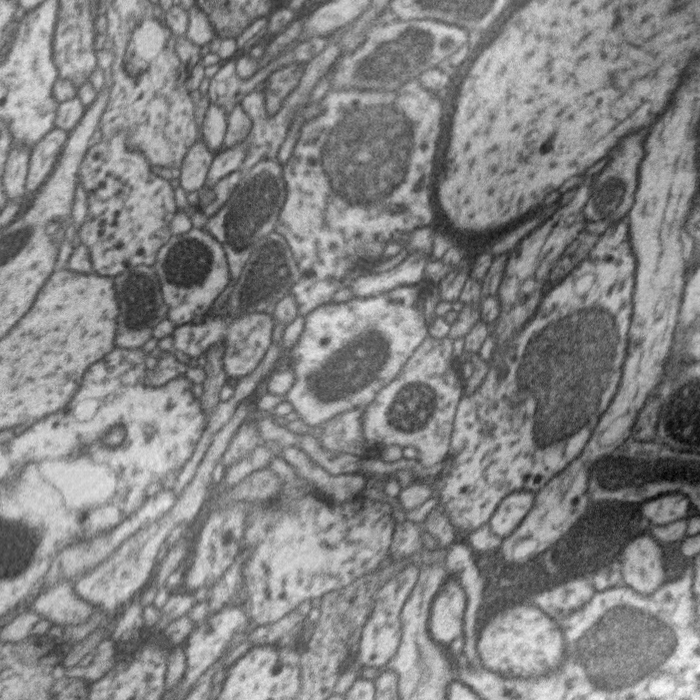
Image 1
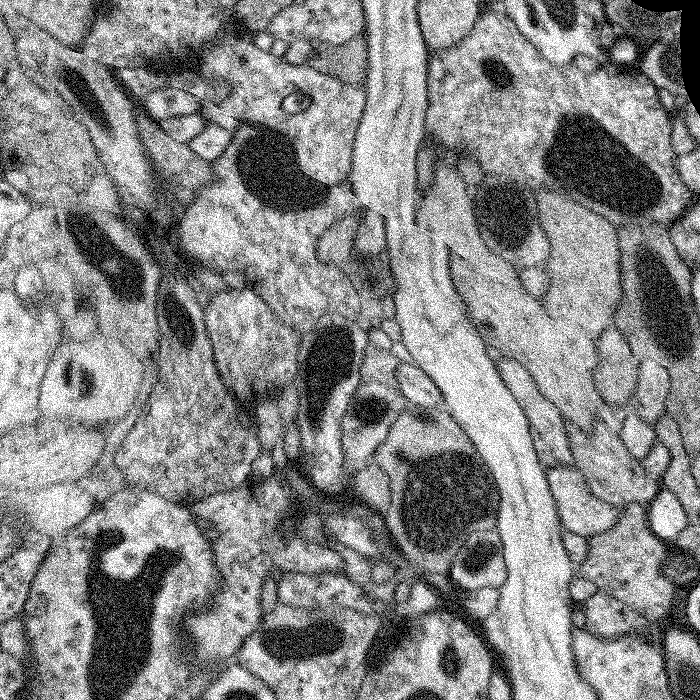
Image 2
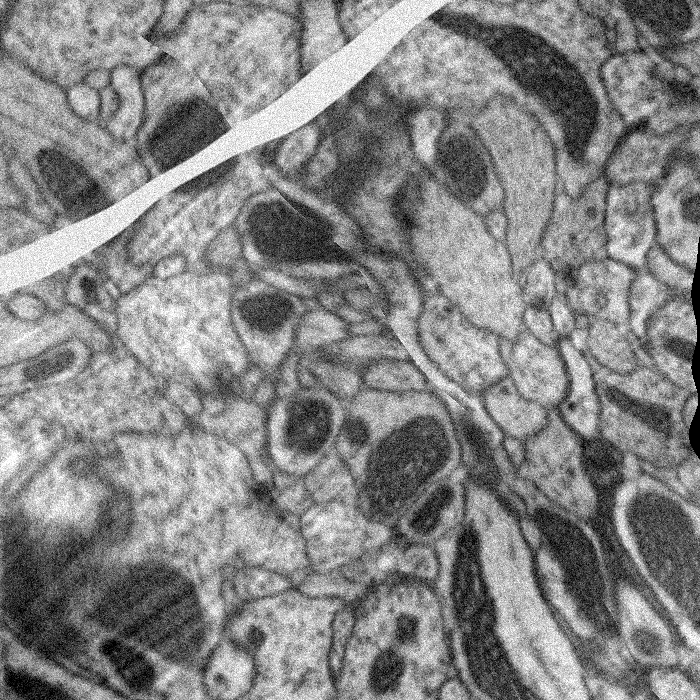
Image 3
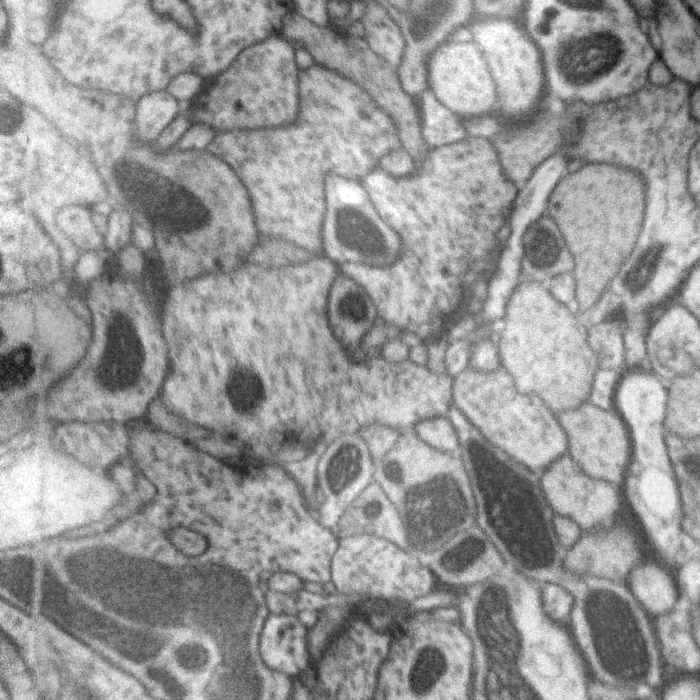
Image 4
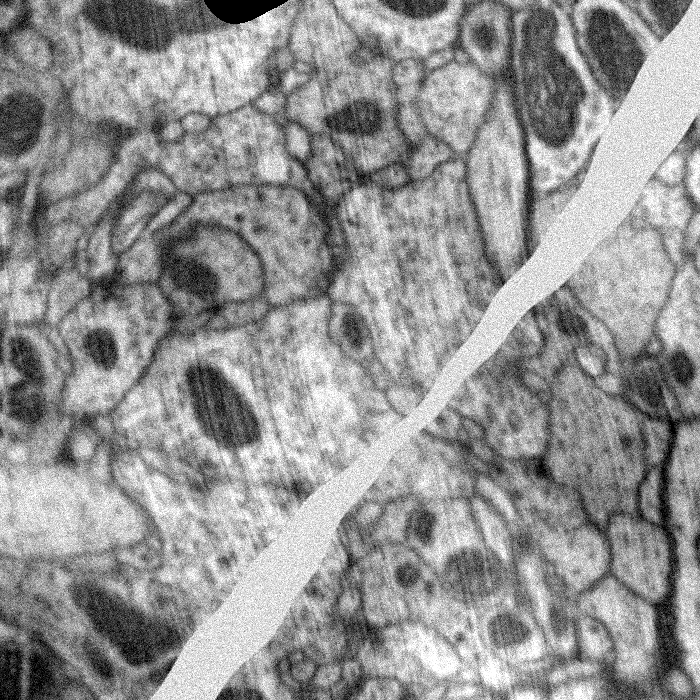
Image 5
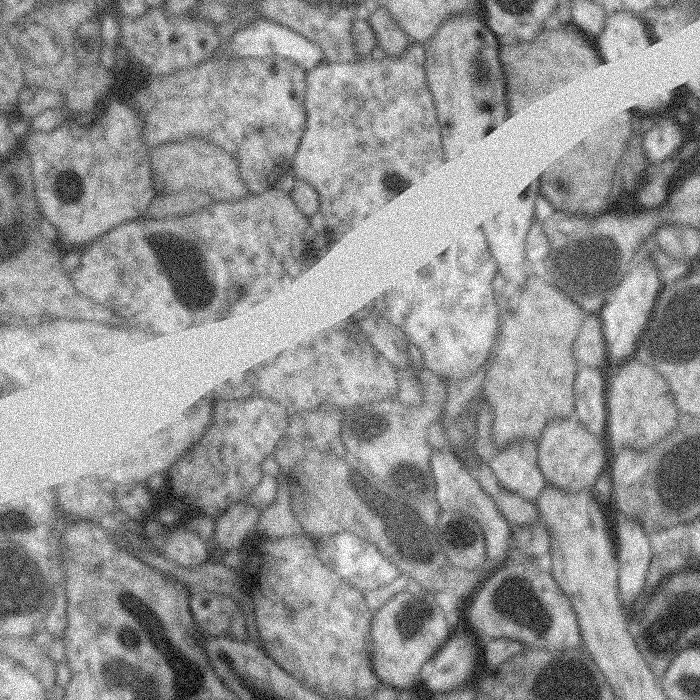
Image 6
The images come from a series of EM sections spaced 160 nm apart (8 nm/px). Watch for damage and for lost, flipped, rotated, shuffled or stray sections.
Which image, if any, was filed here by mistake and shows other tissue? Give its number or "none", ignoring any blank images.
1

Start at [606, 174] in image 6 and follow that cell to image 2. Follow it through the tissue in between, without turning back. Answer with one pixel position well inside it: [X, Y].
[588, 275]

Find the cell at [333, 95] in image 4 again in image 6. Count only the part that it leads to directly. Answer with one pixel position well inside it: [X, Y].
[257, 109]

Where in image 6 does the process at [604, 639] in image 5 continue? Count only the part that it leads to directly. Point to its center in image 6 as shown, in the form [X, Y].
[533, 539]

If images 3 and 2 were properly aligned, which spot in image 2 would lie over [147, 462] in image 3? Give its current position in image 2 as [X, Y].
[205, 513]

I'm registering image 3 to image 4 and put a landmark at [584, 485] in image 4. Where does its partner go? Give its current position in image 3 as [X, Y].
[535, 420]

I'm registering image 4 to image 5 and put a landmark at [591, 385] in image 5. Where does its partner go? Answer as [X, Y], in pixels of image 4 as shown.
[555, 312]

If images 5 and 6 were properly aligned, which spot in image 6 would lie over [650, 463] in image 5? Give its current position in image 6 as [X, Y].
[578, 350]

